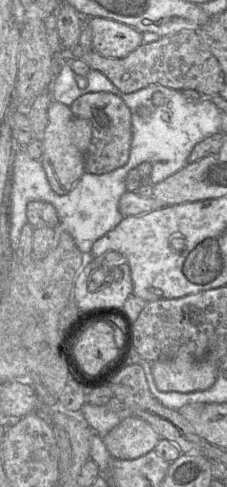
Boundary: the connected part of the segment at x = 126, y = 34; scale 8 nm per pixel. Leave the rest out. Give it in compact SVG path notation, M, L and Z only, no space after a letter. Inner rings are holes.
M87 17L94 50L106 58L123 58L142 44L142 33L127 24L104 17Z

